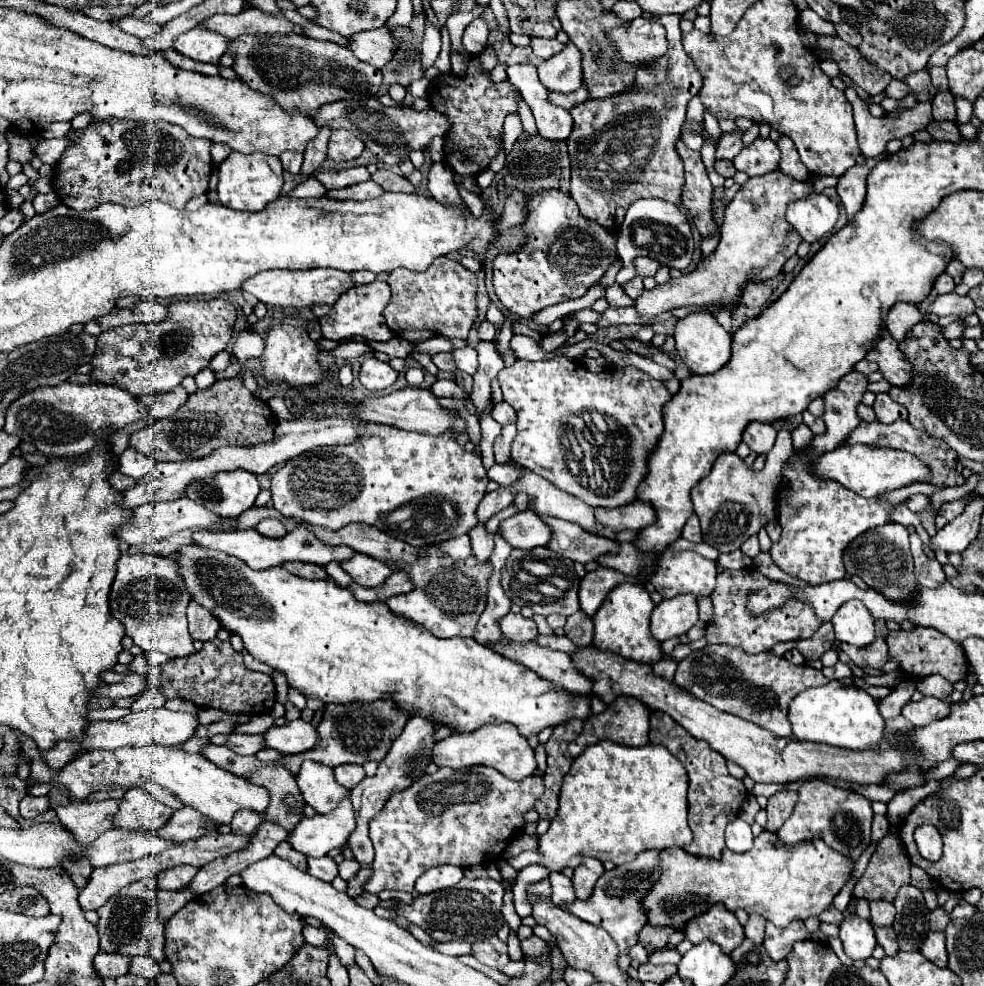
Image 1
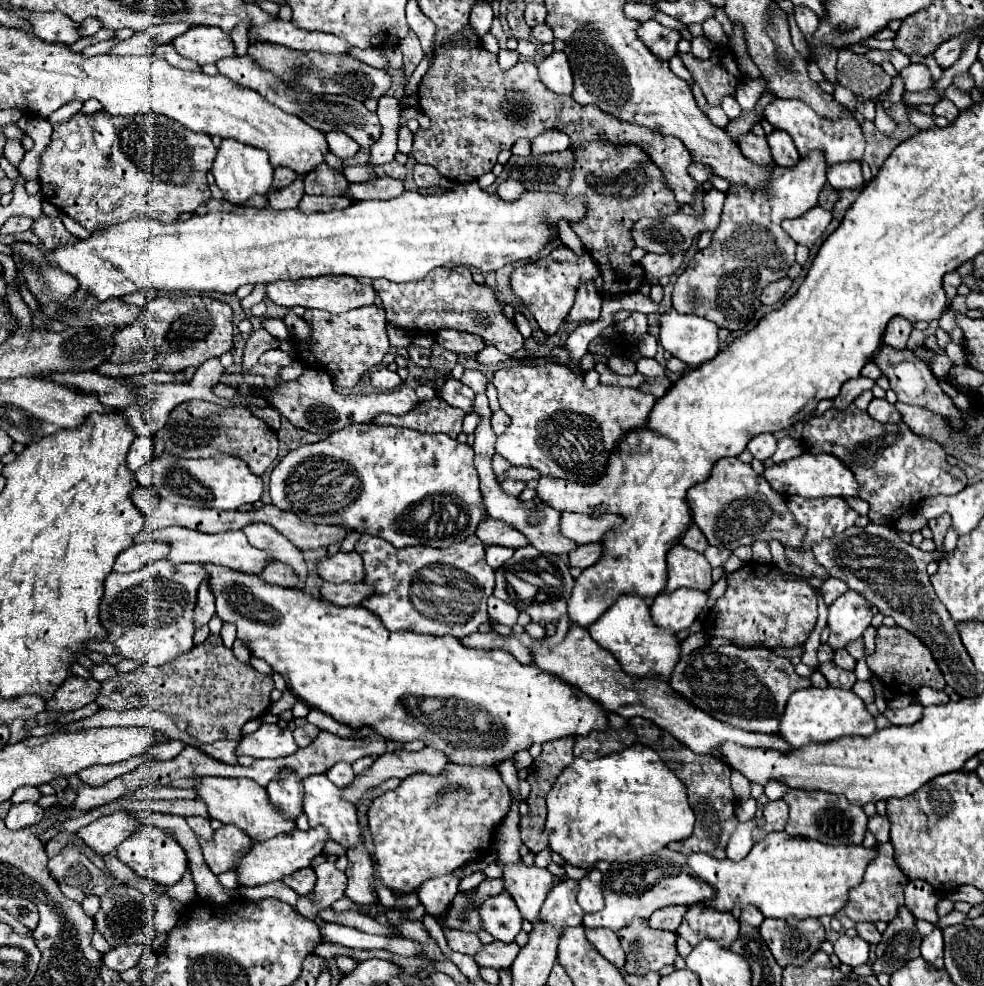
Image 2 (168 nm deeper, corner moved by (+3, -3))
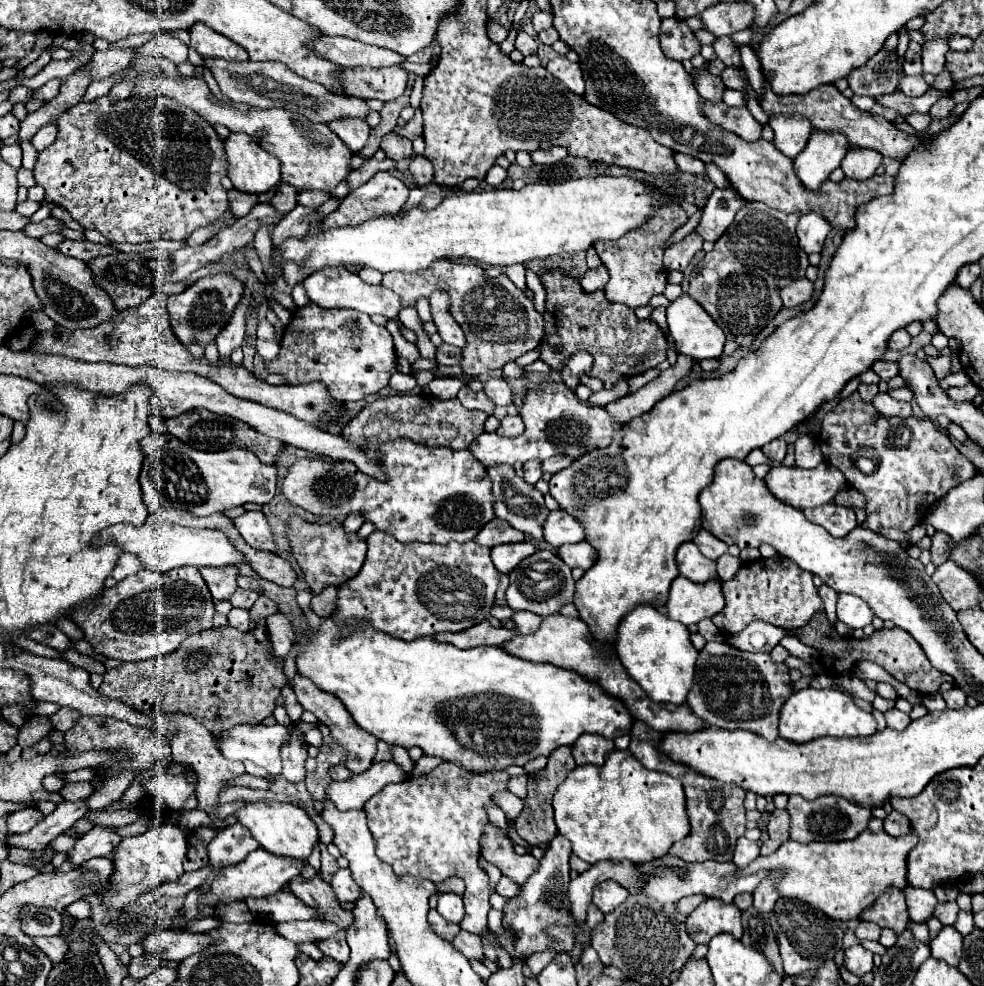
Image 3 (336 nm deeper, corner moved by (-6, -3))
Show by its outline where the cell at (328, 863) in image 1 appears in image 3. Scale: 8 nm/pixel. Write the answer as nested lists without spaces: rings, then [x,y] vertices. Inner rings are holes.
[[[338,870],[338,872],[332,876],[330,886],[332,886],[332,890],[334,890],[334,896],[336,896],[340,902],[354,902],[356,896],[360,896],[360,888],[358,888],[358,884],[352,880],[350,870]]]

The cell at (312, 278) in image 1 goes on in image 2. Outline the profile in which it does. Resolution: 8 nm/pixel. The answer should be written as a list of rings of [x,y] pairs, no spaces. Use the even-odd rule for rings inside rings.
[[[317,276],[317,278],[303,278],[303,280],[277,280],[267,284],[267,296],[279,306],[319,308],[333,314],[341,314],[361,306],[371,306],[375,302],[373,286],[361,284],[353,276]]]

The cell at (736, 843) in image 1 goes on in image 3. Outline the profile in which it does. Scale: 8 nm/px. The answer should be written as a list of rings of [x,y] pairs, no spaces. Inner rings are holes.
[[[744,836],[738,840],[736,848],[734,848],[734,864],[738,868],[744,868],[748,866],[752,860],[756,860],[760,856],[760,846],[756,842],[750,842],[746,840]]]

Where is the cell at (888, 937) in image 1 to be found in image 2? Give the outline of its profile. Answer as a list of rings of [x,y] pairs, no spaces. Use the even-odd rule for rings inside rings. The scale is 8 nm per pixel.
[[[861,922],[861,924],[856,924],[856,931],[865,942],[869,942],[869,944],[877,944],[879,940],[881,940],[881,934],[877,932],[877,928],[875,928],[875,924],[871,924],[871,922]]]

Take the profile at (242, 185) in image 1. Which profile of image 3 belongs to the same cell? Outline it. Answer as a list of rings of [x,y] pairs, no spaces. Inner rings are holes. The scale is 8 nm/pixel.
[[[238,132],[226,140],[228,178],[234,188],[248,194],[264,194],[280,182],[280,162],[264,152],[252,136]]]

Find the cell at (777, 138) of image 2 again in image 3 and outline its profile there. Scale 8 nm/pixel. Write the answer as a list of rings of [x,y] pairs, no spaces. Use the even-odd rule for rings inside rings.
[[[774,116],[768,124],[774,130],[774,146],[788,158],[796,158],[808,144],[812,124],[808,124],[802,116]]]

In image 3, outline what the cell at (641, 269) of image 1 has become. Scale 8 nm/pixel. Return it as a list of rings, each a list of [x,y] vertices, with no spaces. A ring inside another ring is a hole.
[[[692,232],[682,242],[666,248],[664,250],[664,268],[684,272],[686,266],[690,264],[690,260],[692,260],[692,256],[702,248],[702,242],[704,240]]]

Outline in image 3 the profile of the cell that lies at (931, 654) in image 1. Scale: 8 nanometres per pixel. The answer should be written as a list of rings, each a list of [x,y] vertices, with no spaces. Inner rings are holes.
[[[820,612],[816,614],[810,624],[806,624],[802,630],[798,630],[798,638],[808,644],[814,646],[822,652],[822,666],[826,668],[826,674],[836,676],[838,672],[846,672],[852,668],[854,662],[858,660],[872,660],[876,664],[880,664],[888,674],[892,674],[898,682],[906,684],[908,688],[920,692],[920,694],[936,694],[940,690],[940,684],[946,682],[946,674],[938,672],[936,668],[930,666],[922,646],[906,632],[900,628],[892,628],[892,630],[876,630],[872,636],[866,636],[862,640],[856,638],[842,638],[826,620],[826,614]]]

